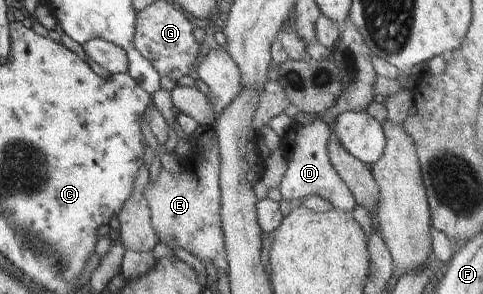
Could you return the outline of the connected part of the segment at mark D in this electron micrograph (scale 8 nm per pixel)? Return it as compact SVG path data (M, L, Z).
M317 116L309 125L301 126L295 122L295 125L283 136L282 143L285 149L283 157L287 159L287 171L278 190L282 198L293 205L301 206L305 197L316 195L329 201L333 208L352 213L357 205L354 195L335 171L335 167L331 165L329 153L327 153L327 141L331 132L329 125Z

